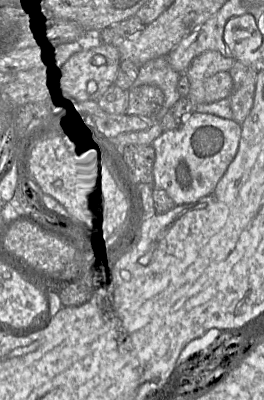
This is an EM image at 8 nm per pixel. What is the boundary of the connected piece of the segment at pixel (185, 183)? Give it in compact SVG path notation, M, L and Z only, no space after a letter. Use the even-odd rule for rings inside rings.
M193 111L177 129L165 130L151 144L155 149L154 188L165 190L175 205L189 204L210 194L235 158L242 126L234 119Z

